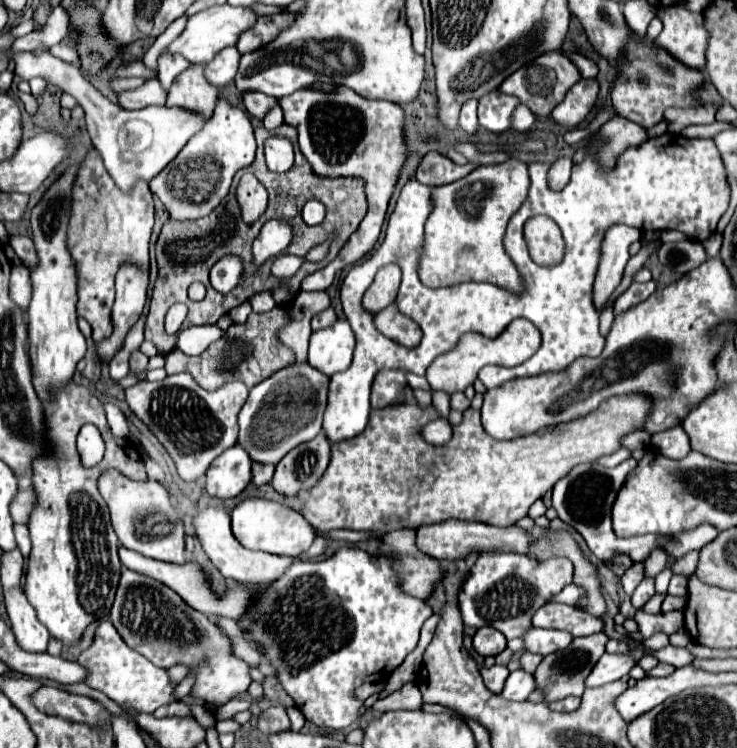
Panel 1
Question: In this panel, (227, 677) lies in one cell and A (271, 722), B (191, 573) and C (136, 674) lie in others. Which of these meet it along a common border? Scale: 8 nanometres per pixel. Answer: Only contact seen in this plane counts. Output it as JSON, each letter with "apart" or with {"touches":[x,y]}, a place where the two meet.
{"A":"apart","B":{"touches":[170,588]},"C":{"touches":[133,648]}}

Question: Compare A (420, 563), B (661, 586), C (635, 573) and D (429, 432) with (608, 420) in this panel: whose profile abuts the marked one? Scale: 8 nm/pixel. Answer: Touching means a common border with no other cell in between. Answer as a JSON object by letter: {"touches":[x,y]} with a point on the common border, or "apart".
{"A":{"touches":[398,529]},"B":"apart","C":"apart","D":{"touches":[429,442]}}

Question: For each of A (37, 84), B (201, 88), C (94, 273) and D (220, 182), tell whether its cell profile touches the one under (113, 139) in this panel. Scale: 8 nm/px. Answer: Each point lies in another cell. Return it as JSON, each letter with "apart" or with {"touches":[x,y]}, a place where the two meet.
{"A":{"touches":[41,76]},"B":{"touches":[185,111]},"C":{"touches":[112,177]},"D":{"touches":[178,153]}}

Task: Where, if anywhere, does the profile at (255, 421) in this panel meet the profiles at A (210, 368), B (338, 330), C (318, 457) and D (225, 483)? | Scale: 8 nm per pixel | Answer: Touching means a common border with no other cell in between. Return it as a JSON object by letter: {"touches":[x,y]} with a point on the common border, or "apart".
{"A":{"touches":[272,374]},"B":{"touches":[318,369]},"C":{"touches":[296,446]},"D":{"touches":[246,451]}}

